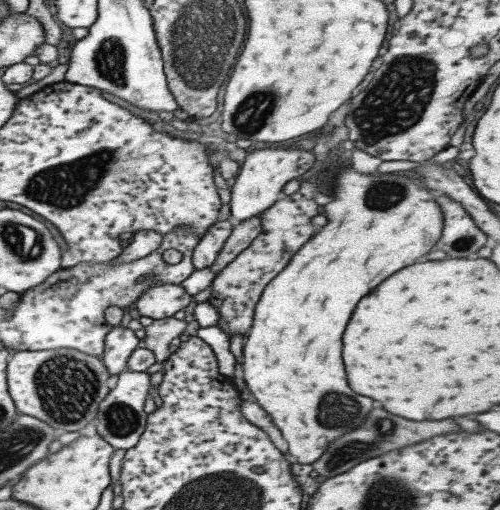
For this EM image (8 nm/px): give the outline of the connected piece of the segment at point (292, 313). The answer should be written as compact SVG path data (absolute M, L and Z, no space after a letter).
M344 167L336 175L333 197L334 201L322 207L328 225L302 245L260 295L242 351L244 381L254 401L280 429L288 443L288 457L308 465L316 463L332 441L362 425L374 403L360 395L354 401L354 391L346 383L342 363L342 333L356 303L378 287L380 281L426 255L442 233L442 209L438 205L424 205L434 203L432 191L406 172L360 174L352 167Z

